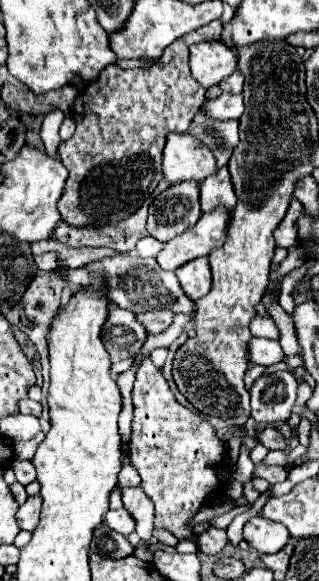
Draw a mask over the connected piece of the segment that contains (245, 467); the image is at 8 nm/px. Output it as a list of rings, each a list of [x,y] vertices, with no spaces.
[[[244,445],[240,448],[240,454],[237,460],[237,470],[232,475],[232,478],[240,482],[242,485],[248,483],[252,478],[254,463],[249,458],[249,453],[246,453],[246,447]]]

